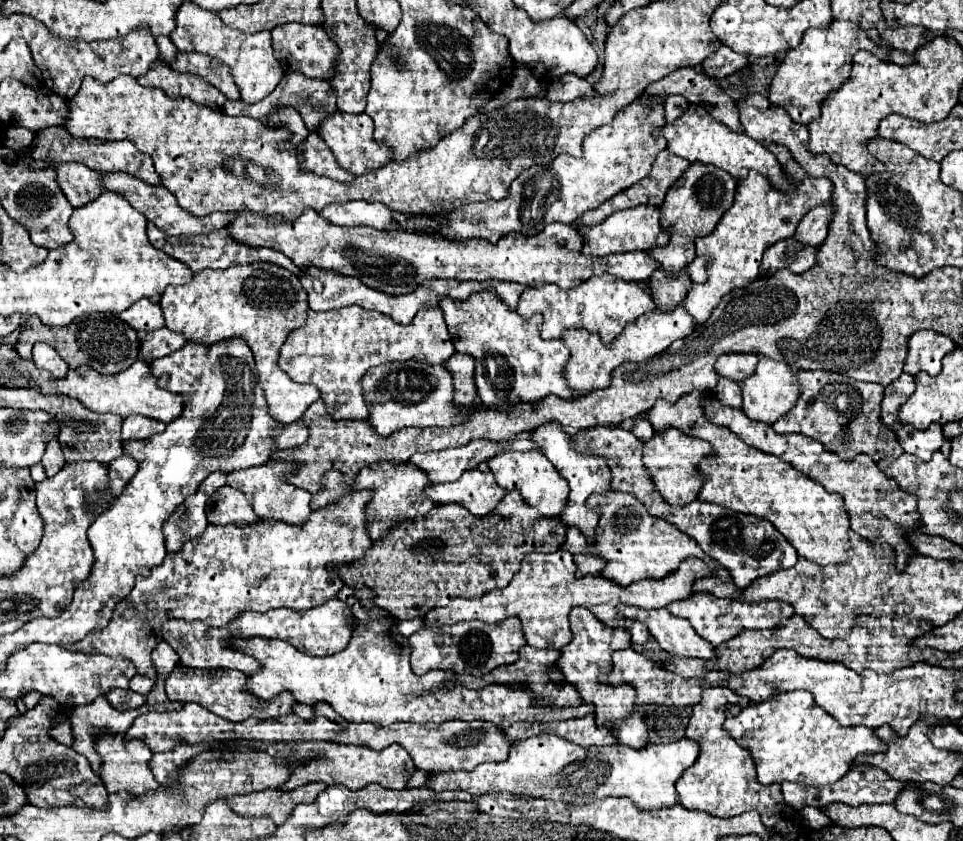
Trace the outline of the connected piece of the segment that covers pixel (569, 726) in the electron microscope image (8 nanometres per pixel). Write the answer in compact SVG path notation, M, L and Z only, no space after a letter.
M584 717L584 719L570 719L570 721L560 721L558 731L552 731L584 749L592 745L612 745L616 743L614 737L610 735L608 727L596 727L594 717Z

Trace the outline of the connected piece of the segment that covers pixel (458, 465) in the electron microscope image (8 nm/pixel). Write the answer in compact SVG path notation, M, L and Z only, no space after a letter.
M514 439L508 443L494 443L494 441L470 441L464 447L454 447L438 453L414 453L408 463L416 465L424 471L432 483L448 483L462 477L464 471L476 469L480 463L488 461L502 449L516 449L528 451L536 449L528 439Z

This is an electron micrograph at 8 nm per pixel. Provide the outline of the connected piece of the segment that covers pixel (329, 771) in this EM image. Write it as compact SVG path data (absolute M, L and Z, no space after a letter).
M302 743L300 753L316 751L318 755L314 755L310 759L310 763L306 765L294 765L292 767L292 775L290 779L282 785L282 789L296 789L300 785L312 783L312 781L322 781L326 785L334 785L334 783L342 783L352 791L358 791L362 787L366 787L368 783L378 783L386 789L404 789L406 783L410 781L410 777L414 775L414 761L410 757L410 753L406 753L406 749L402 749L400 745L390 745L386 749L370 749L364 745L338 745L338 743Z

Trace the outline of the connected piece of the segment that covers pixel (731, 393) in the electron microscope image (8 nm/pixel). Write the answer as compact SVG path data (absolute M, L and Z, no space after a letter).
M718 379L718 385L714 389L718 401L726 407L732 407L732 409L742 409L742 393L740 393L740 385L730 381L730 379Z

